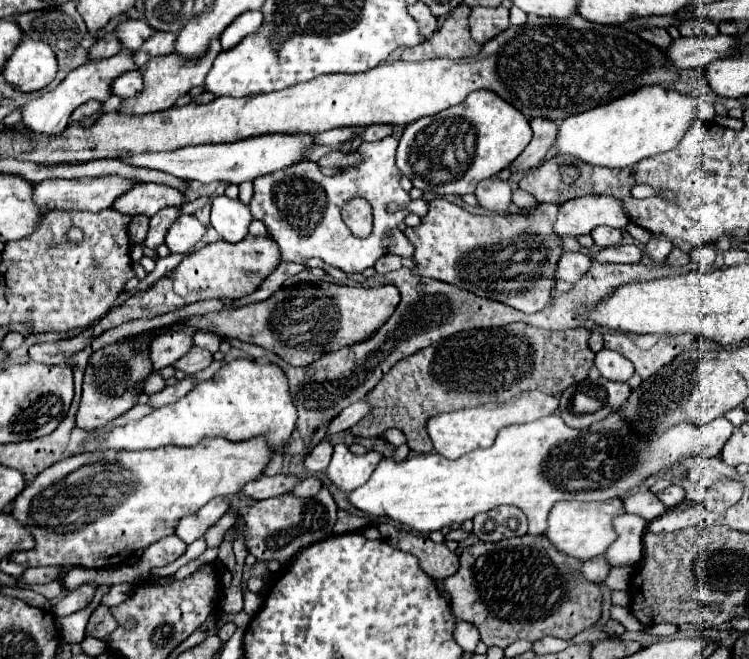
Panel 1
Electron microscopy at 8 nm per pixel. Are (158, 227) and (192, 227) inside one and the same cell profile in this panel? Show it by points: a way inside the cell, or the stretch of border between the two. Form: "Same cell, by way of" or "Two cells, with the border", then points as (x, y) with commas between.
Two cells, with the border (165, 244), (166, 234), (169, 230), (169, 227), (171, 227), (171, 225), (173, 225), (173, 223), (181, 215)

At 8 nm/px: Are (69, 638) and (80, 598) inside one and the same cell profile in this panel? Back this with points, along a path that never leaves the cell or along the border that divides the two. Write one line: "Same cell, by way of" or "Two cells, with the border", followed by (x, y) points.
Two cells, with the border (56, 616), (64, 617), (75, 613), (75, 611), (85, 609), (92, 602), (98, 586)

